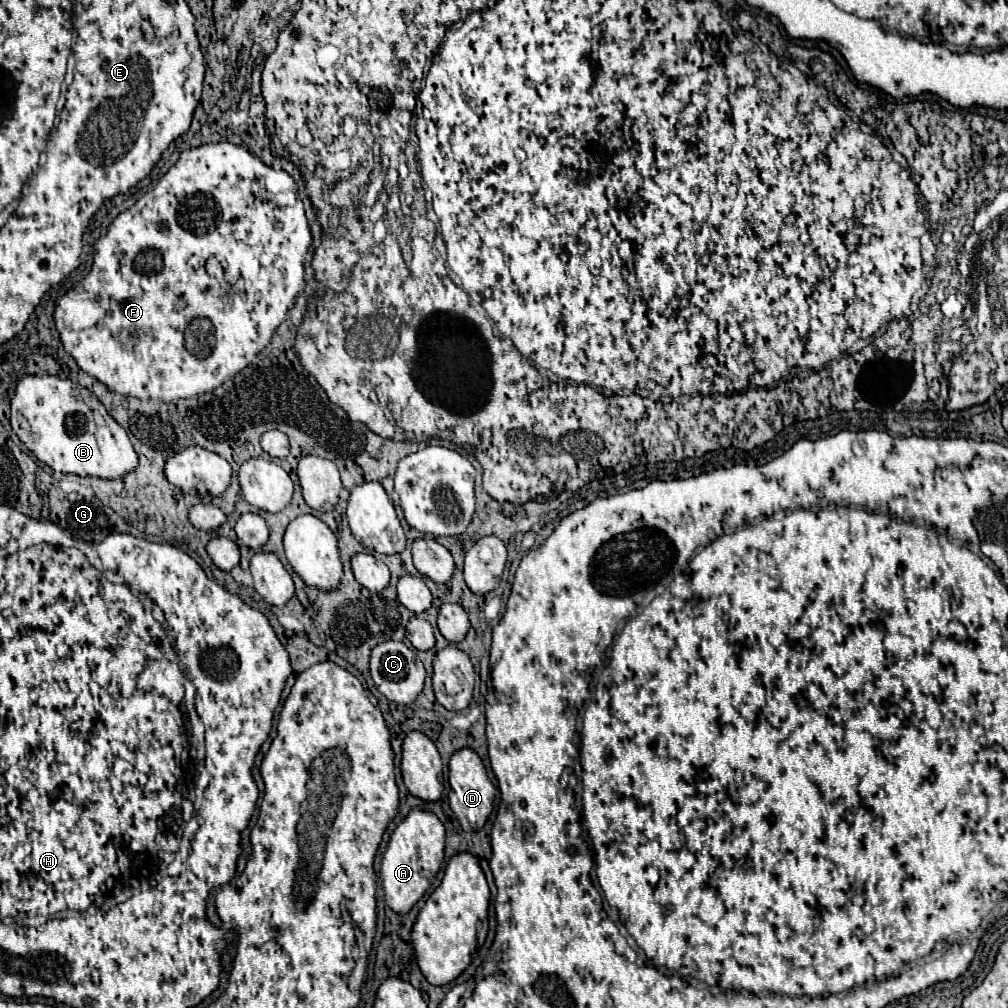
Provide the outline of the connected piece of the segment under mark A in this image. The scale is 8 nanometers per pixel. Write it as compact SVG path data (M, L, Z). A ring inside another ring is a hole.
M411 808L409 814L391 832L387 850L383 854L381 872L379 872L383 880L385 902L391 910L405 914L427 892L427 888L431 886L431 880L441 868L441 862L445 856L443 850L445 850L445 828L441 820L429 810Z

